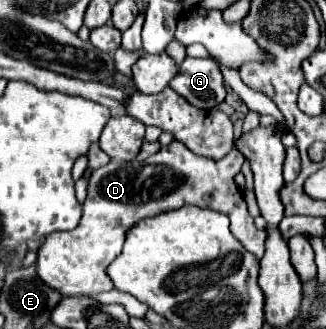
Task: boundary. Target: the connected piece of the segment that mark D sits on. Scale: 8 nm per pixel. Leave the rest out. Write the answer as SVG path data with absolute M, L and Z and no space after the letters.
M173 140L171 144L161 146L161 150L157 154L153 154L151 158L147 158L143 162L139 162L139 160L113 162L111 160L109 164L93 170L91 178L89 178L87 198L83 202L83 216L81 216L79 226L75 230L53 232L45 238L45 242L37 250L37 276L49 288L61 292L63 296L93 296L99 292L107 292L113 288L113 284L109 282L109 276L105 274L105 270L117 258L117 254L121 254L121 248L125 242L125 230L129 230L129 226L133 226L141 218L155 216L165 210L175 210L185 204L195 204L201 208L211 208L211 210L227 214L231 218L231 232L235 234L235 238L245 246L245 250L249 250L251 254L261 258L265 252L267 234L265 234L265 230L259 230L253 224L253 218L247 212L243 194L235 186L235 176L241 172L243 160L245 158L237 150L237 146L233 146L231 152L227 156L223 156L221 160L213 160L213 158L193 154L191 150L187 150L187 146L183 142Z

